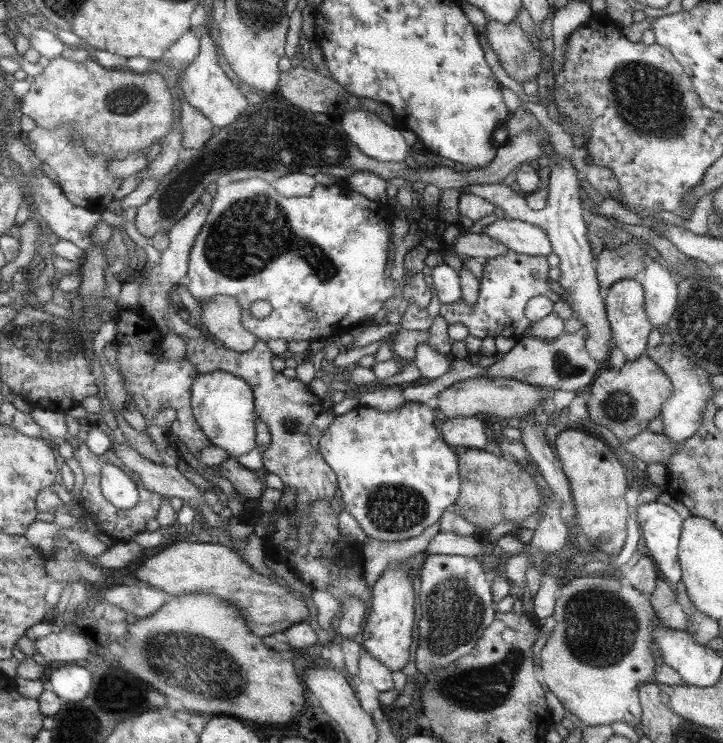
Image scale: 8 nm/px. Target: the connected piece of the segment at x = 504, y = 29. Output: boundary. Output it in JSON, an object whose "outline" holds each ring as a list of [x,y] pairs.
{"outline":[[[488,19],[485,26],[486,41],[496,54],[501,68],[515,82],[522,84],[537,78],[541,72],[542,54],[533,46],[530,38],[523,34],[515,21],[503,24]]]}

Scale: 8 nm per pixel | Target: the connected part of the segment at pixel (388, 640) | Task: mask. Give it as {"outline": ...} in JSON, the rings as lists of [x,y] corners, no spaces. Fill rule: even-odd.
{"outline":[[[387,567],[370,589],[373,594],[372,605],[370,613],[365,616],[358,641],[361,643],[361,648],[390,671],[399,670],[409,658],[407,648],[411,644],[411,630],[415,620],[415,614],[413,614],[415,598],[411,590],[411,580],[407,572],[403,572],[401,568]]]}

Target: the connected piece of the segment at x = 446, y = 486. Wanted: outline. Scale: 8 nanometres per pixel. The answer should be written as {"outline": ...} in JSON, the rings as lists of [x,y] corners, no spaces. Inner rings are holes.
{"outline":[[[407,402],[399,408],[399,410],[394,410],[393,412],[379,412],[374,408],[357,406],[349,410],[346,414],[335,416],[331,424],[327,426],[327,430],[325,430],[321,438],[319,438],[317,451],[323,457],[327,466],[336,474],[338,489],[339,492],[341,492],[341,502],[343,502],[348,513],[354,516],[357,524],[367,537],[374,538],[375,540],[393,542],[418,536],[424,528],[437,523],[439,517],[441,517],[447,509],[451,509],[455,502],[457,502],[460,479],[457,478],[457,458],[455,458],[455,454],[451,452],[451,448],[447,446],[446,441],[441,440],[442,436],[439,436],[439,432],[433,428],[431,422],[433,422],[433,412],[431,412],[425,404]]]}

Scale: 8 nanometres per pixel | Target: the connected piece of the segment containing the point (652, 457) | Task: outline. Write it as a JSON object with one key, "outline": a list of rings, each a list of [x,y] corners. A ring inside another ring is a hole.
{"outline":[[[643,430],[642,433],[635,435],[627,442],[620,442],[622,447],[635,458],[639,458],[645,464],[664,464],[670,460],[672,454],[675,454],[678,447],[663,434],[654,434],[649,430]]]}

